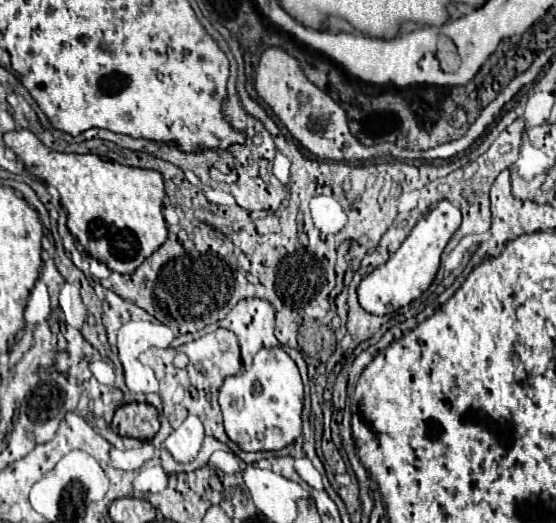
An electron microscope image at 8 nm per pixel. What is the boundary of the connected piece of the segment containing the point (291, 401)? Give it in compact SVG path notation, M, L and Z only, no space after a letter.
M280 346L260 350L248 372L226 378L218 402L228 438L244 452L282 450L302 434L304 386L294 360Z

